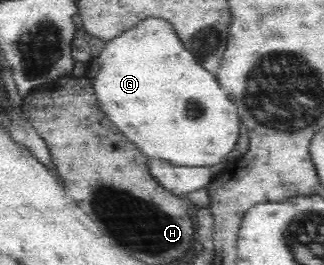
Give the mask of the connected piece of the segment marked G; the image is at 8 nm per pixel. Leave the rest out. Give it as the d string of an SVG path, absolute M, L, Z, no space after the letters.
M147 18L141 20L139 24L135 24L133 28L129 28L127 32L123 32L121 36L113 38L111 42L105 44L102 48L101 54L92 57L86 69L86 76L92 82L94 93L96 94L100 109L106 114L106 117L111 123L115 124L117 128L125 134L126 138L135 144L135 148L141 151L148 159L161 159L167 163L173 163L178 167L208 167L214 164L219 164L222 158L227 157L231 152L239 138L239 116L237 116L237 108L231 104L231 100L227 98L227 94L221 90L219 81L216 76L209 74L201 62L183 48L181 40L177 38L177 34L173 32L173 28L161 20L161 18Z

